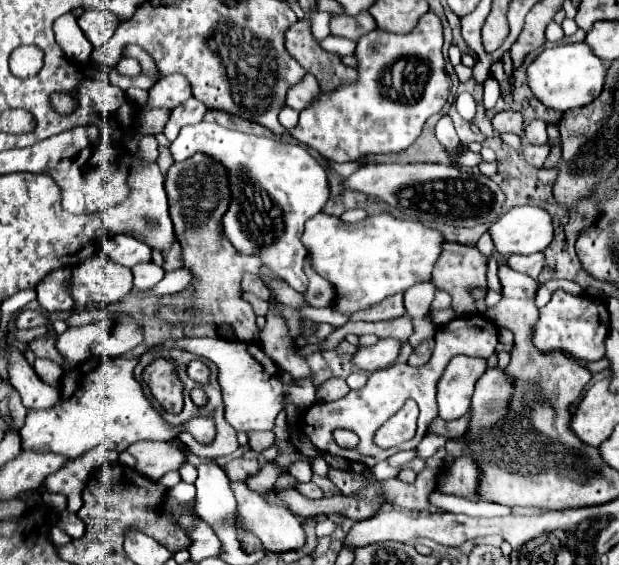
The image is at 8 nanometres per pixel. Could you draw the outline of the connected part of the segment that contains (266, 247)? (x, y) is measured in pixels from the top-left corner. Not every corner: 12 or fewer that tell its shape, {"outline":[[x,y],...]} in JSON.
{"outline":[[209,122],[183,126],[175,162],[229,170],[231,244],[305,294],[303,224],[329,198],[301,144]]}

